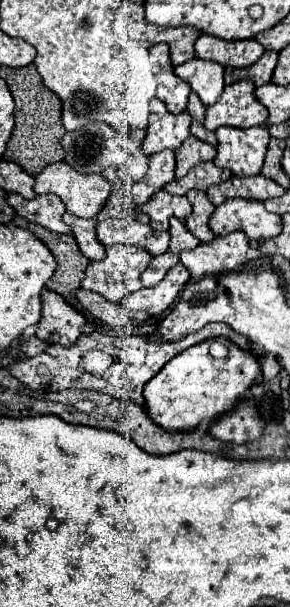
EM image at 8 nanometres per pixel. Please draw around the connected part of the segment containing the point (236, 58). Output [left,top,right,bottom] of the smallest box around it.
[196,35,264,67]

